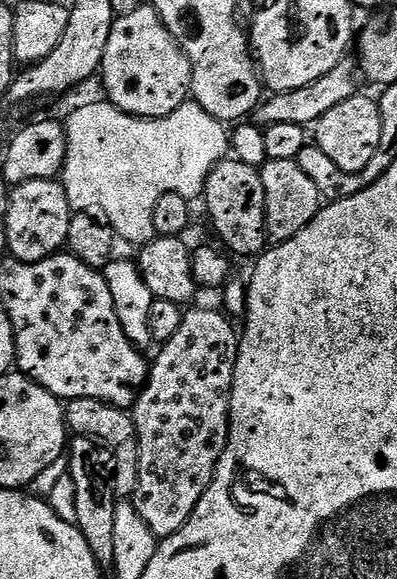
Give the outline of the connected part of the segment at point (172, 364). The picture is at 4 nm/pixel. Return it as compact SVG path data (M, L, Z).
M194 308L184 315L177 334L158 349L159 357L150 365L147 383L133 405L135 433L139 439L139 481L133 503L137 514L145 518L145 526L153 530L156 538L177 534L177 530L189 522L193 510L197 510L197 502L201 502L205 490L209 490L219 459L227 449L231 425L231 391L239 357L240 333L222 311L206 312L203 308Z

